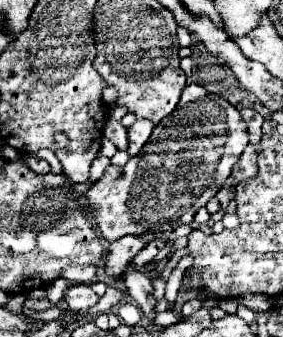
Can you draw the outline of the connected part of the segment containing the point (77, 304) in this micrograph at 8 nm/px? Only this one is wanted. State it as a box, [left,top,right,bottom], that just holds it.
[65,283,99,311]

